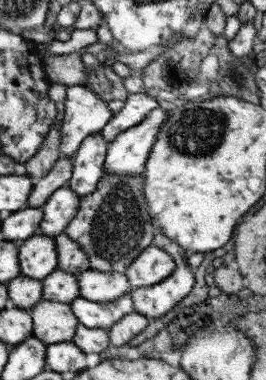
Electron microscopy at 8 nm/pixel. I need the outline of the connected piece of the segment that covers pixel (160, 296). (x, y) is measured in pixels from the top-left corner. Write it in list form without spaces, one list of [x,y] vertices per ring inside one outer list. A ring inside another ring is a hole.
[[[155,234],[152,245],[162,248],[175,262],[174,270],[162,282],[140,288],[130,288],[134,312],[149,320],[160,318],[180,302],[194,284],[193,270],[186,263],[187,252],[164,234]]]

